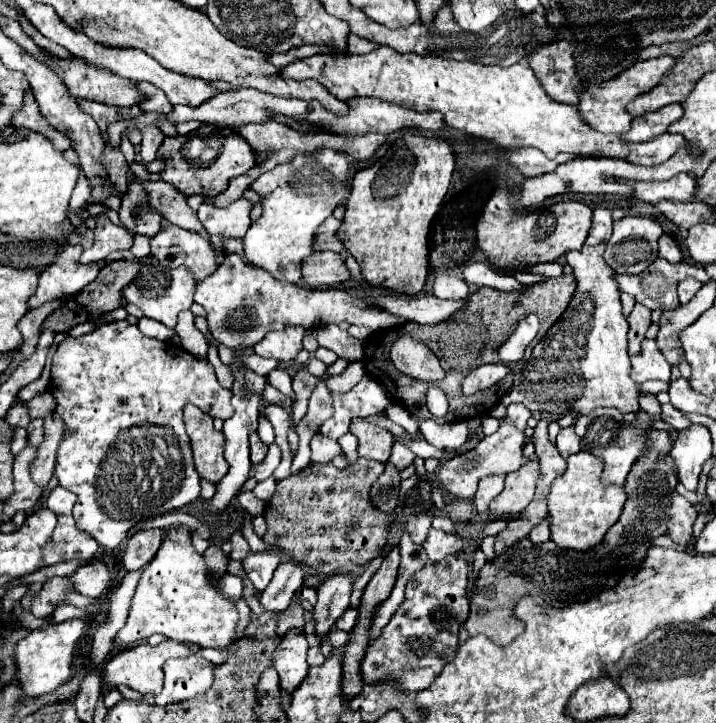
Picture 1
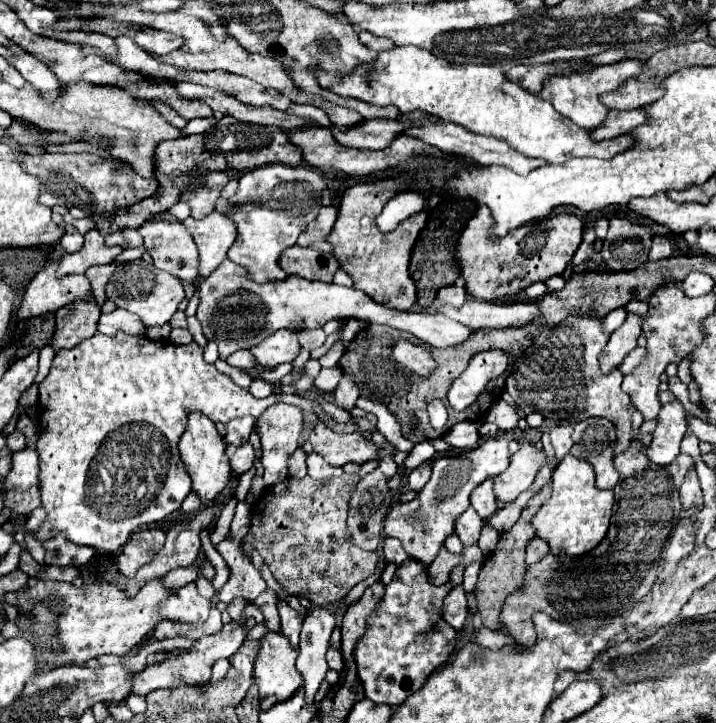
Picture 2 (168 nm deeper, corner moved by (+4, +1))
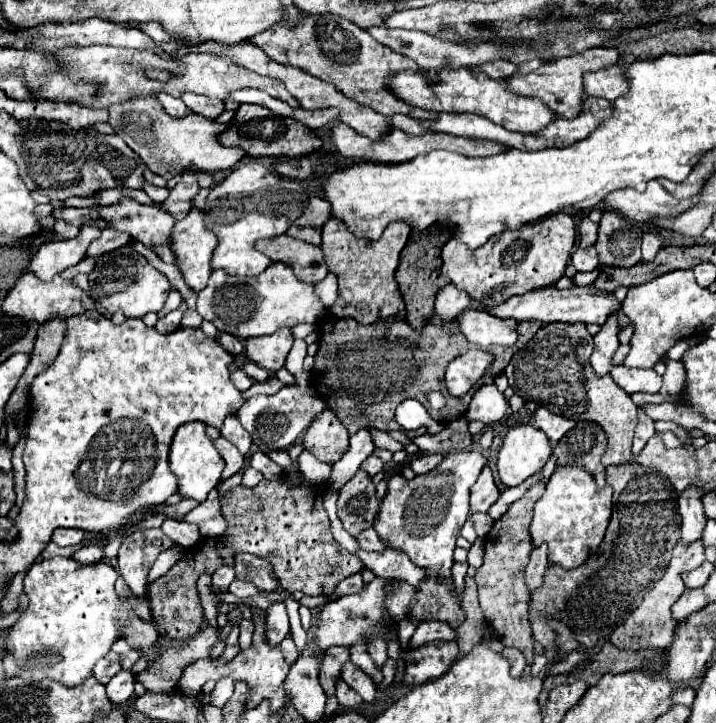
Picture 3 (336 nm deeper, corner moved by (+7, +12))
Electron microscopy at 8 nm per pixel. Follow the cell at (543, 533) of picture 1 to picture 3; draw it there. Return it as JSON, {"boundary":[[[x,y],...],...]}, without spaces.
{"boundary":[[[545,544],[535,548],[531,552],[531,560],[525,568],[525,584],[529,588],[529,592],[535,592],[537,588],[543,586],[543,576],[545,576],[545,570],[547,570],[549,562],[547,562],[547,548]]]}

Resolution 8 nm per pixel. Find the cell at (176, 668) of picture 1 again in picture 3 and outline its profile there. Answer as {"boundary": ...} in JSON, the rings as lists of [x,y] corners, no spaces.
{"boundary":[[[117,672],[111,682],[107,684],[107,696],[111,704],[123,704],[133,696],[133,684],[135,684],[135,676],[131,672]]]}

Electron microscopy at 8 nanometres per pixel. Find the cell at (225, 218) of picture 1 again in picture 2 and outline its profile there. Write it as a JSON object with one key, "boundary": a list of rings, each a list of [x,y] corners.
{"boundary":[[[212,211],[212,215],[200,221],[194,217],[184,219],[184,227],[192,233],[200,251],[200,275],[210,275],[226,259],[228,249],[236,241],[236,223]]]}

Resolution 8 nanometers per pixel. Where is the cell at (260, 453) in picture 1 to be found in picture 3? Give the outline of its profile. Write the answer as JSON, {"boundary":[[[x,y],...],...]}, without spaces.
{"boundary":[[[217,438],[213,442],[213,446],[219,450],[221,458],[225,460],[225,470],[223,470],[223,480],[231,478],[233,474],[237,474],[243,466],[245,466],[245,458],[237,452],[237,448],[233,448],[233,444],[229,444],[225,438]]]}

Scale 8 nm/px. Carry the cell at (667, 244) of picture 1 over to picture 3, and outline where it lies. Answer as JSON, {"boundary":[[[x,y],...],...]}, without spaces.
{"boundary":[[[647,232],[647,234],[643,234],[643,246],[641,248],[643,248],[643,262],[649,262],[657,256],[657,252],[661,248],[661,238],[653,232]]]}

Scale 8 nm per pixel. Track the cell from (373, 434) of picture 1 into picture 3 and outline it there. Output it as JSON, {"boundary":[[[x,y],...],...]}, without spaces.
{"boundary":[[[325,410],[301,436],[301,444],[303,450],[317,456],[321,462],[335,464],[349,448],[349,432],[335,412]]]}

